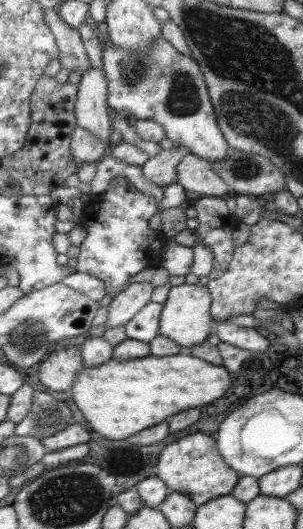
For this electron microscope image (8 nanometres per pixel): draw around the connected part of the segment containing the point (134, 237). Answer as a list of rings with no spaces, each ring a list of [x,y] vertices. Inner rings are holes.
[[[115,176],[105,192],[92,198],[85,205],[80,225],[86,236],[79,245],[79,254],[73,270],[85,272],[93,278],[99,278],[104,284],[104,291],[111,297],[127,288],[127,280],[141,272],[143,268],[155,268],[156,262],[149,260],[149,251],[160,253],[158,231],[148,226],[148,220],[159,211],[158,203],[141,192],[127,190],[128,183],[121,176]]]

